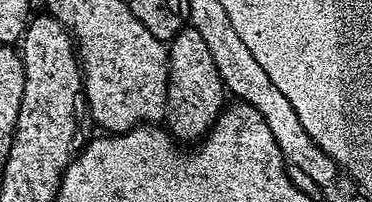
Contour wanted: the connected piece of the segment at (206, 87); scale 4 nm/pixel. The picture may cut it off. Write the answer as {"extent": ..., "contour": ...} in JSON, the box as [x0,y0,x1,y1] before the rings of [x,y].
{"extent":[166,30,226,144],"contour":[[[179,30],[168,47],[168,105],[166,129],[173,138],[184,144],[192,144],[212,129],[217,116],[226,105],[224,81],[206,48],[206,40],[196,30]]]}

